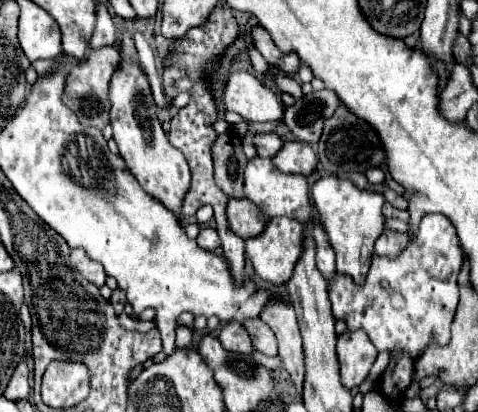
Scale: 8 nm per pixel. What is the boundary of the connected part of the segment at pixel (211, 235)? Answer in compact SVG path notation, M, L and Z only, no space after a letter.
M202 228L196 242L200 248L204 248L208 252L216 252L220 248L220 238L218 238L216 230L212 230L212 228Z

